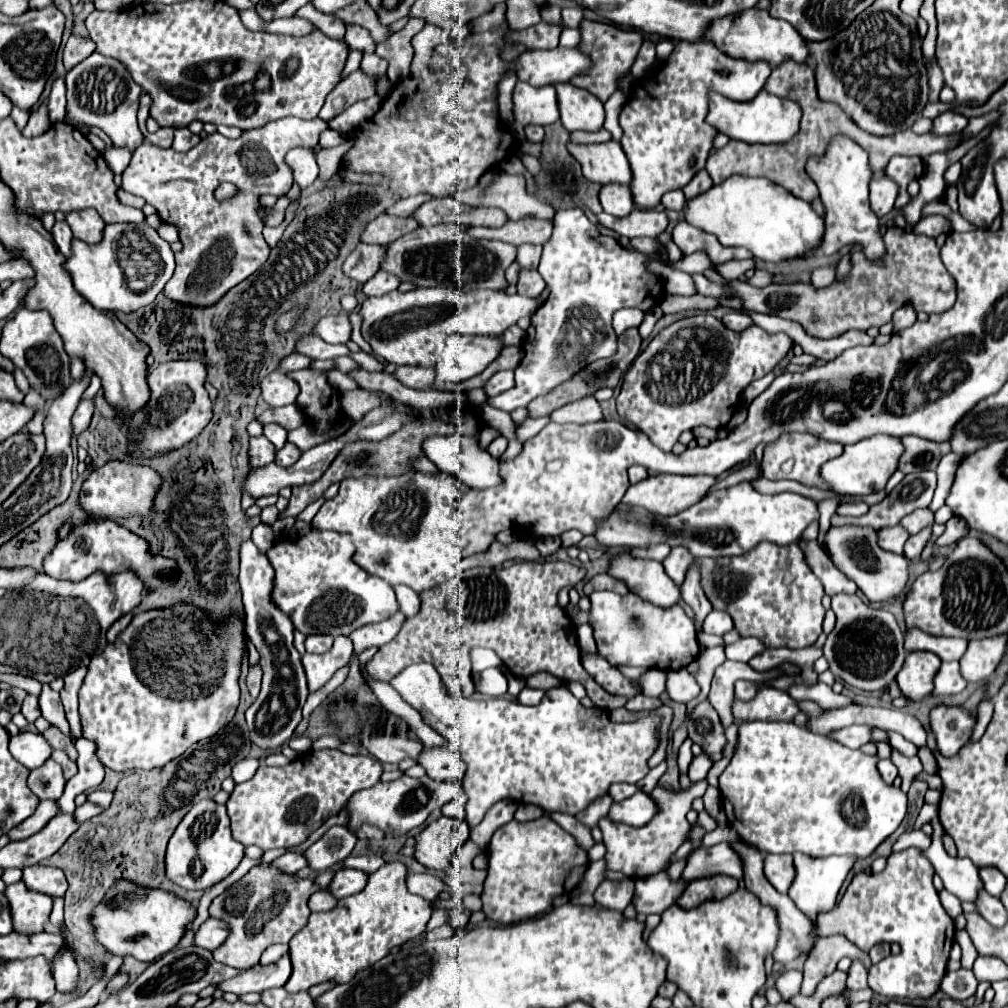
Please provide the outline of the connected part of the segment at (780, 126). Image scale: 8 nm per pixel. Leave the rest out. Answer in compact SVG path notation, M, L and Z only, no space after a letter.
M762 89L762 93L758 93L758 97L748 103L736 103L718 93L712 93L706 121L730 139L738 139L744 143L788 143L800 133L800 117L802 111L798 103L790 99L780 99Z

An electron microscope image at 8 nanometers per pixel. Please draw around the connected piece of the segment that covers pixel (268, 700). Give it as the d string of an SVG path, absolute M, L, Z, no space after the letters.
M248 539L240 549L240 589L246 611L246 635L260 653L260 665L264 671L262 689L256 701L246 711L246 723L250 729L250 741L256 747L282 747L294 733L302 719L302 705L308 697L306 673L300 661L300 653L292 645L294 625L290 617L272 601L274 569L266 555L262 555Z

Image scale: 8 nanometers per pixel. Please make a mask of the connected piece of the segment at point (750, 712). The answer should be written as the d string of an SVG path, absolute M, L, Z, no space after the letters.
M762 689L754 701L734 701L738 721L792 721L800 713L800 701L786 691Z

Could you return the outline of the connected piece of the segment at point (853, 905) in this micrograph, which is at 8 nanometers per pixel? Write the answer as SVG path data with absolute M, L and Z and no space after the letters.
M910 847L906 851L890 855L888 865L882 873L870 873L870 875L858 873L852 879L850 887L846 889L846 895L842 897L842 901L830 913L822 913L822 917L818 917L818 925L816 925L818 937L844 933L862 951L868 951L872 945L882 943L882 941L898 943L902 947L900 955L890 955L890 957L886 957L886 961L880 961L878 965L870 967L870 989L878 995L910 997L910 999L930 997L940 987L956 931L954 931L952 917L944 911L938 891L932 885L932 877L934 877L934 867L928 861L928 857L924 855L924 851L918 847Z

